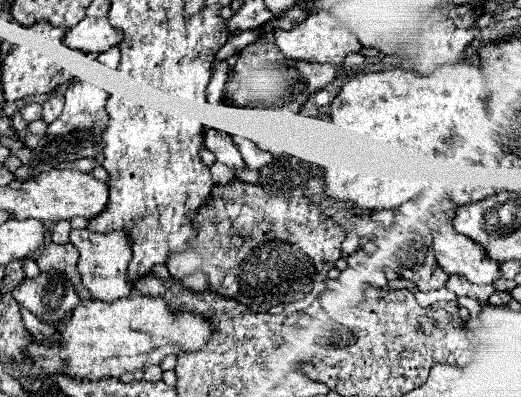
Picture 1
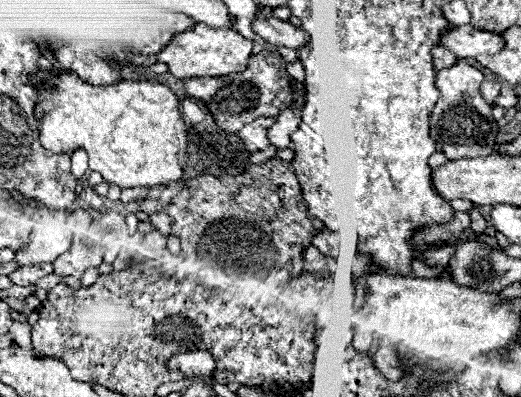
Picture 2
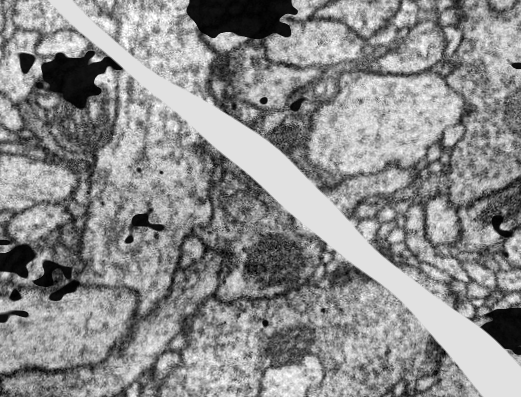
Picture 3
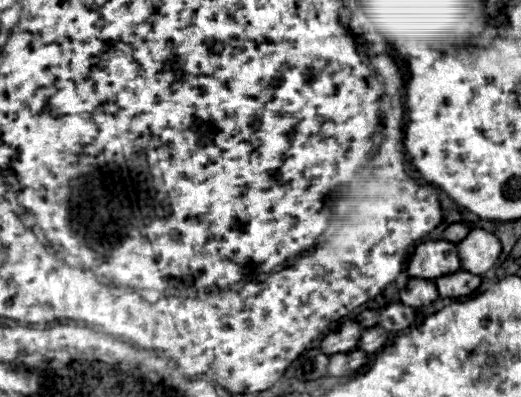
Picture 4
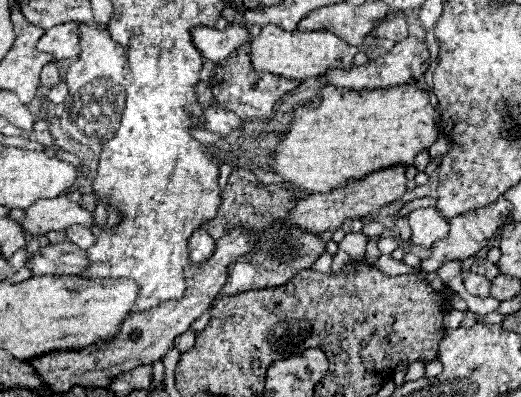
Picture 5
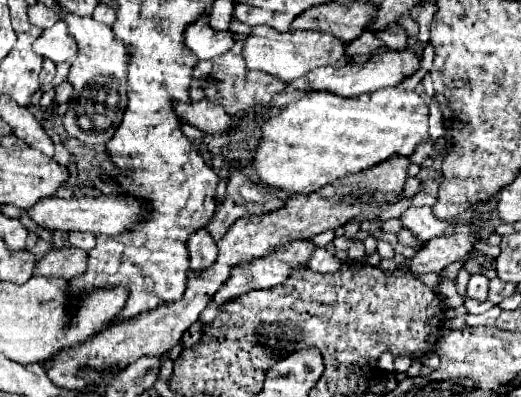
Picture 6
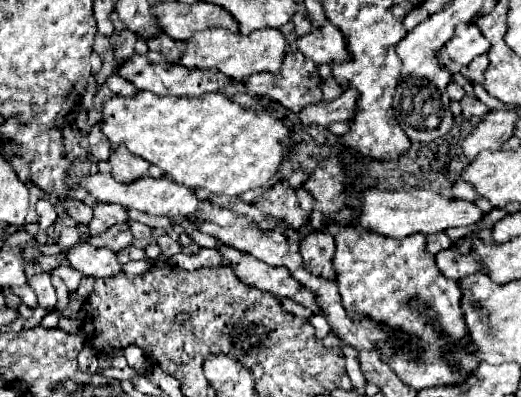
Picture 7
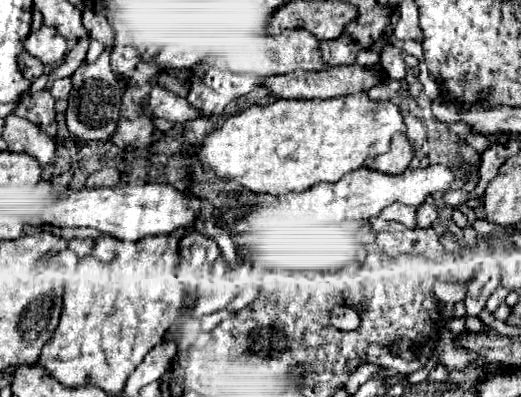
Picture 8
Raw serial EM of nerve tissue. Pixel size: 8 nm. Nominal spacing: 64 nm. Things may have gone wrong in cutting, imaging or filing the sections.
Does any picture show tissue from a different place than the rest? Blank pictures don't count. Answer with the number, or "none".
4

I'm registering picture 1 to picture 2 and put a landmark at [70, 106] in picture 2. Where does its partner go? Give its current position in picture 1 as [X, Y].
[443, 103]

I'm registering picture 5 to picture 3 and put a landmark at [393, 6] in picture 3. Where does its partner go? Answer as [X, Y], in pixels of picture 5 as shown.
[385, 15]

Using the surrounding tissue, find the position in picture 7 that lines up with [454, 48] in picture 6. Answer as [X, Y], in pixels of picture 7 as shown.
[66, 48]

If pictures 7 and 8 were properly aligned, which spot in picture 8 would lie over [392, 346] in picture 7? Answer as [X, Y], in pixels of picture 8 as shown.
[134, 346]

